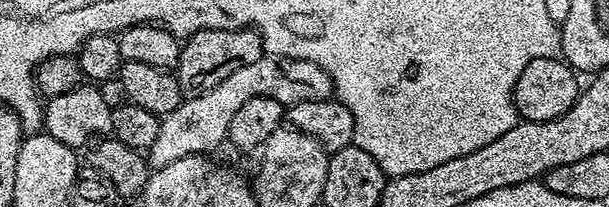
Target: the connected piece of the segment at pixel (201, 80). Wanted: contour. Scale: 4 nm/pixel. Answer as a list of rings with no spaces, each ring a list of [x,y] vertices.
[[[252,28],[244,30],[203,30],[184,39],[181,55],[175,67],[175,77],[181,89],[182,99],[198,98],[247,64],[255,64],[263,56],[261,35]]]

